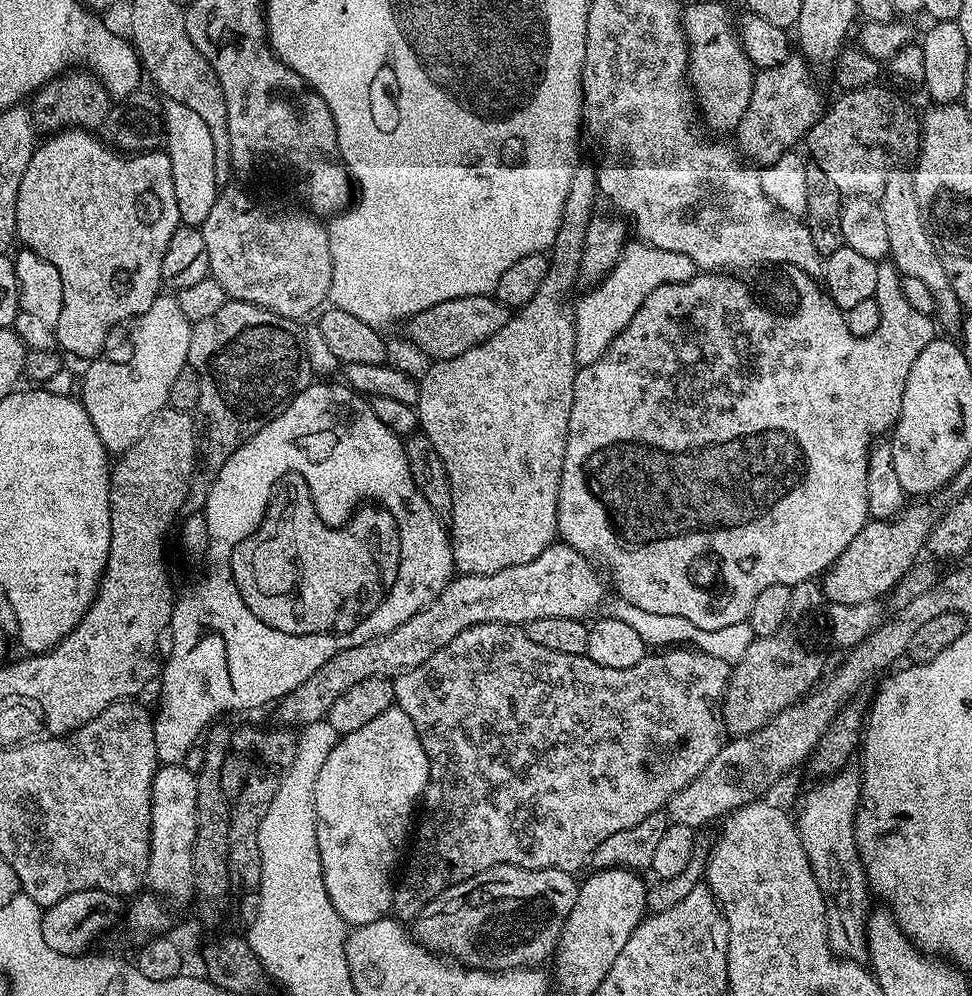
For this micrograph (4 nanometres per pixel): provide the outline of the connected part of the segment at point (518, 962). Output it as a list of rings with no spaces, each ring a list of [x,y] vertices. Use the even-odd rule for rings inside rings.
[[[499,864],[450,886],[434,897],[416,917],[414,935],[425,948],[469,968],[505,972],[511,968],[543,965],[543,960],[555,953],[560,943],[560,932],[570,910],[574,910],[574,902],[580,893],[580,884],[576,879],[573,873],[557,868],[519,868]]]

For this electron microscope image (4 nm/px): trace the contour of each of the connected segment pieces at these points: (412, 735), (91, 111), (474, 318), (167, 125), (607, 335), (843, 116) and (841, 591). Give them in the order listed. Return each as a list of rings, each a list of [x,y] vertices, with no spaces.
[[[395,706],[382,710],[378,718],[366,722],[366,726],[361,729],[340,736],[326,762],[322,762],[314,793],[318,850],[322,858],[326,894],[330,902],[334,902],[334,908],[345,924],[369,924],[385,919],[392,912],[392,889],[401,863],[400,851],[403,850],[404,843],[405,848],[409,843],[414,828],[412,815],[415,812],[417,815],[427,784],[428,759],[426,750],[422,750],[418,730],[414,730],[414,722],[406,718],[404,711]]]
[[[69,70],[55,76],[49,84],[43,84],[31,97],[32,127],[40,134],[55,134],[69,130],[99,130],[106,122],[108,111],[113,106],[113,97],[108,95],[108,89],[104,87],[103,79],[97,78],[88,70]]]
[[[491,295],[467,296],[450,298],[446,302],[438,302],[438,306],[430,306],[430,310],[422,310],[422,314],[412,317],[407,328],[413,342],[426,355],[432,356],[428,358],[437,361],[466,354],[466,350],[474,350],[474,346],[486,342],[486,338],[494,338],[494,334],[506,326],[509,318],[509,309]]]
[[[168,100],[164,104],[164,135],[166,137],[166,151],[172,163],[172,173],[176,181],[174,182],[174,194],[178,198],[178,210],[185,221],[193,225],[201,225],[210,214],[210,206],[214,206],[218,195],[218,185],[214,178],[214,142],[210,138],[210,130],[194,110],[186,110],[178,102]]]
[[[640,241],[626,244],[619,262],[597,286],[575,303],[574,356],[579,367],[592,365],[638,312],[642,302],[660,285],[689,281],[698,274],[694,262],[674,251],[658,250]]]
[[[878,87],[855,88],[840,94],[842,96],[838,97],[829,108],[827,105],[826,111],[812,125],[806,137],[809,152],[807,155],[811,163],[817,164],[826,174],[826,178],[830,178],[830,182],[834,182],[839,192],[848,198],[879,197],[884,190],[884,183],[888,181],[890,171],[888,156],[910,155],[911,157],[920,146],[921,121],[912,113],[911,106],[902,97],[895,96],[890,89]]]
[[[912,502],[907,505],[899,514],[892,517],[891,520],[869,519],[862,530],[858,530],[854,542],[842,550],[840,557],[833,562],[831,568],[822,576],[822,592],[825,597],[828,596],[836,606],[851,606],[858,602],[870,602],[871,600],[880,600],[893,591],[893,588],[902,579],[912,567],[921,559],[920,551],[925,551],[930,530],[936,525],[938,512],[935,512],[928,502]]]

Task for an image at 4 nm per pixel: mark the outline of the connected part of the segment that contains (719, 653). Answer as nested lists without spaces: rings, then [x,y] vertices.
[[[619,598],[607,601],[606,612],[607,615],[626,622],[626,626],[631,626],[641,636],[645,646],[652,647],[653,644],[653,649],[656,650],[664,650],[669,646],[691,646],[697,652],[705,652],[714,658],[735,662],[746,654],[746,650],[756,639],[754,630],[746,622],[722,626],[722,630],[702,630],[702,626],[694,626],[694,622],[686,622],[686,618],[674,618],[674,614],[650,614],[650,610],[642,610]]]

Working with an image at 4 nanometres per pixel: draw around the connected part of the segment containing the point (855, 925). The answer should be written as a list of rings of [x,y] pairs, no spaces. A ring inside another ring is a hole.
[[[841,770],[833,772],[827,778],[821,779],[820,784],[816,784],[804,797],[800,800],[800,813],[795,813],[794,819],[796,827],[800,830],[800,837],[802,838],[802,850],[806,850],[806,858],[810,862],[810,866],[814,870],[814,878],[818,882],[818,886],[824,891],[824,901],[828,904],[828,947],[832,949],[835,955],[841,958],[847,958],[857,962],[863,961],[868,954],[868,913],[870,911],[870,889],[868,887],[868,875],[862,866],[862,858],[858,854],[858,842],[856,841],[856,811],[860,805],[860,782],[862,779],[861,773],[848,772],[849,770]]]

